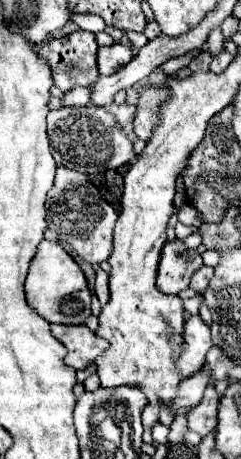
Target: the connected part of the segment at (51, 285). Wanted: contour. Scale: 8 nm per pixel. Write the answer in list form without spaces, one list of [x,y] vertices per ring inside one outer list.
[[[44,240],[38,246],[38,250],[30,262],[24,292],[26,292],[28,306],[48,322],[84,324],[86,318],[90,316],[92,294],[86,286],[84,272],[80,270],[80,266],[72,260],[72,256],[58,242]]]

